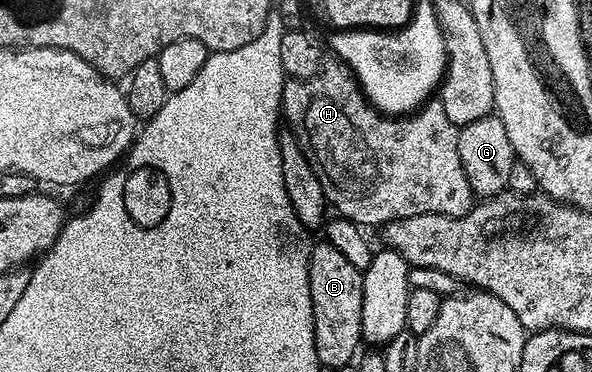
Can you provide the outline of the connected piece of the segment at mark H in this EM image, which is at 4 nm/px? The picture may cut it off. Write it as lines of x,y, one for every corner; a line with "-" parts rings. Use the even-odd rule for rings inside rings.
328,61
321,66
318,73
309,79
289,79
284,80
284,91
280,95
280,105
283,118
293,135
296,136
298,145
302,145
302,153
306,153
306,161
318,173
318,181
322,181
325,200
337,207
339,214
345,219
363,225
365,228
376,227
386,223
392,223
402,217
414,217
415,215
449,215
450,217
462,217
474,206
474,196
470,189
470,181
466,181
466,173
462,169
462,157
458,157
458,125
446,117
446,109
438,101
429,101
419,108
415,113
409,113
403,117
393,117
385,115
376,110
364,92
360,90
355,75
345,63
339,61

